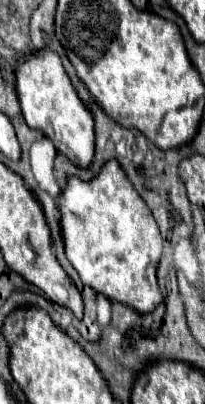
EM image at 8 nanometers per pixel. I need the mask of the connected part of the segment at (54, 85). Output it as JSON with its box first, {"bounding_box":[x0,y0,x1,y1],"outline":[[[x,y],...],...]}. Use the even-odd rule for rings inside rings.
{"bounding_box":[16,49,94,169],"outline":[[[48,49],[26,55],[16,69],[16,93],[28,127],[40,129],[54,143],[58,153],[66,155],[74,165],[86,169],[94,155],[94,121],[72,87],[60,57]]]}

